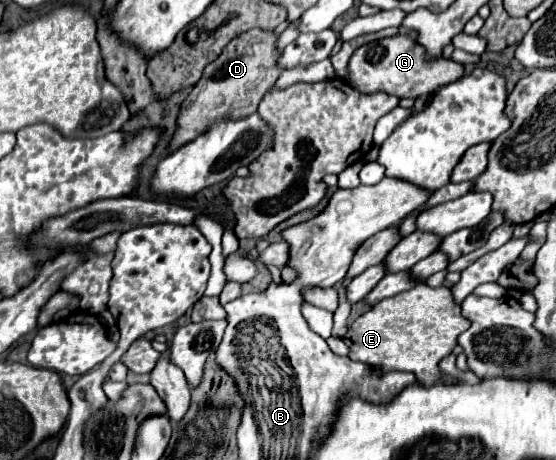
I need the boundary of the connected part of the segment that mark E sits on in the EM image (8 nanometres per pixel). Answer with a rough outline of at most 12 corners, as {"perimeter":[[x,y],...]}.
{"perimeter":[[420,283],[350,325],[348,357],[432,387],[470,321]]}

